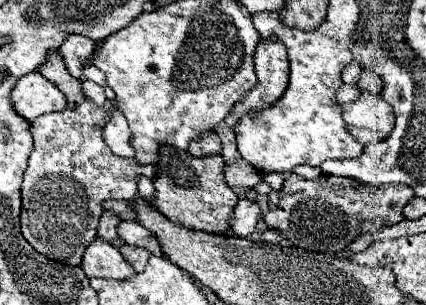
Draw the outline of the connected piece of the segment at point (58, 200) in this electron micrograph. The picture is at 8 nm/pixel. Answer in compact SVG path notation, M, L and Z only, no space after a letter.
M109 100L103 106L83 102L77 108L65 108L61 114L43 114L31 122L29 130L35 140L35 148L29 156L29 166L21 184L21 234L39 254L47 258L79 266L83 250L97 236L97 224L103 212L103 202L109 198L133 200L137 196L137 176L153 178L157 172L153 164L139 164L135 158L115 156L107 148L103 140L103 128L113 110L115 106Z

